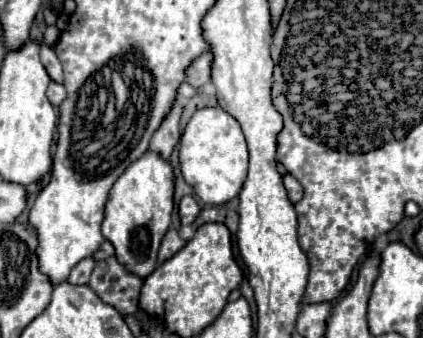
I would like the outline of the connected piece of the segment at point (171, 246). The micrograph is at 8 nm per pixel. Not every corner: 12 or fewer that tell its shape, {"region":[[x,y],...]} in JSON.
{"region":[[168,229],[158,251],[164,263],[184,247],[176,229]]}

